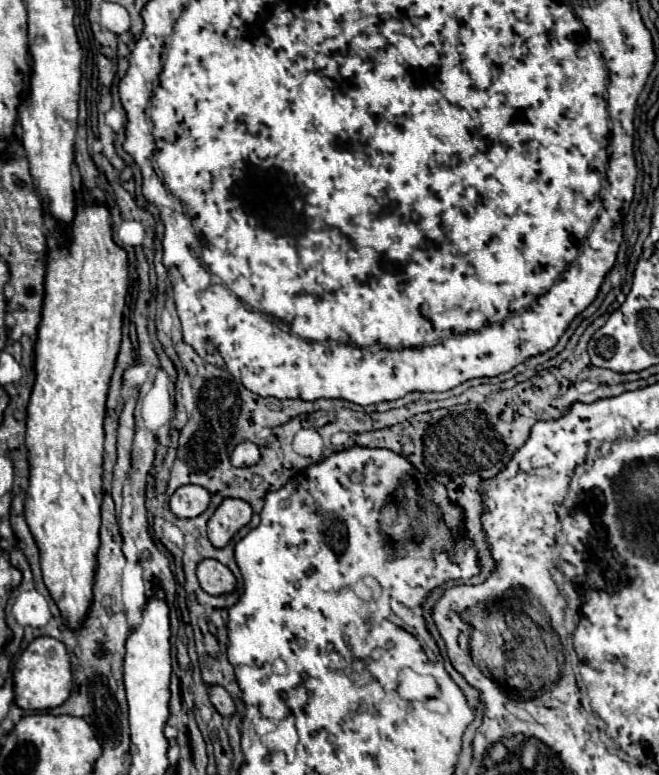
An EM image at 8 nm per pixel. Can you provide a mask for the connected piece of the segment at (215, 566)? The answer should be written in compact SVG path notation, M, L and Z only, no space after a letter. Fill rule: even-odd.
M204 559L198 565L196 575L198 575L200 587L208 595L226 595L236 589L236 579L234 579L232 571L216 559Z

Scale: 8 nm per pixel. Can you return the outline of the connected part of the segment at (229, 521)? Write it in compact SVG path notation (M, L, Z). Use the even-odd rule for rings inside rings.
M224 499L222 505L208 521L208 539L216 549L228 545L228 541L252 519L252 507L242 499Z

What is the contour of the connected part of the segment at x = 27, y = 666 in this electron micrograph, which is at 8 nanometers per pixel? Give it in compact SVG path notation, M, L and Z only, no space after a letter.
M52 637L34 639L14 665L14 703L26 711L44 711L62 705L72 689L72 665L64 643Z

